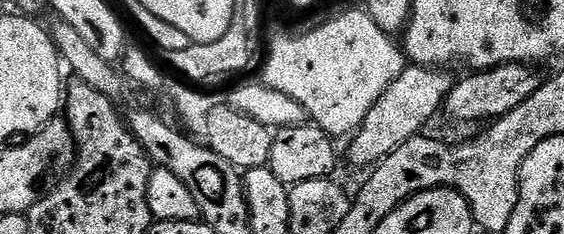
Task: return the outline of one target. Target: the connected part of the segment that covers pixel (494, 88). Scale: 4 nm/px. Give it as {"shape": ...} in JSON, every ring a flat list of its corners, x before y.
{"shape":[[510,61,507,65,496,65,492,69,482,69,469,72,469,77,464,77,453,84,450,95,444,100,443,116,448,116,452,121,465,121,472,125,475,121,491,123,514,111,514,107,522,107,538,87,542,87,546,80,545,74,540,74,539,68,528,63]]}

